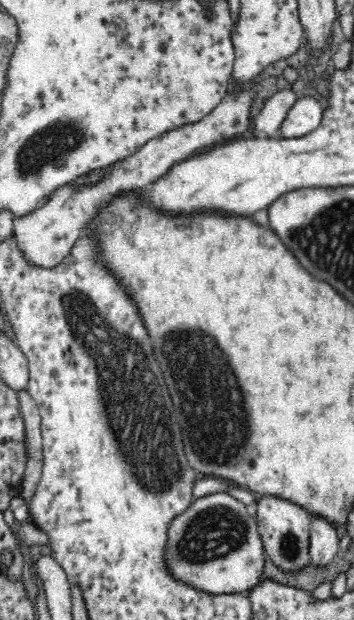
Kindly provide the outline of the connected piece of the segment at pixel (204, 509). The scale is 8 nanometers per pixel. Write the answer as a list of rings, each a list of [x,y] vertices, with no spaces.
[[[211,493],[194,499],[165,527],[161,571],[174,583],[213,595],[243,593],[257,583],[263,569],[264,545],[252,509],[235,497]]]

